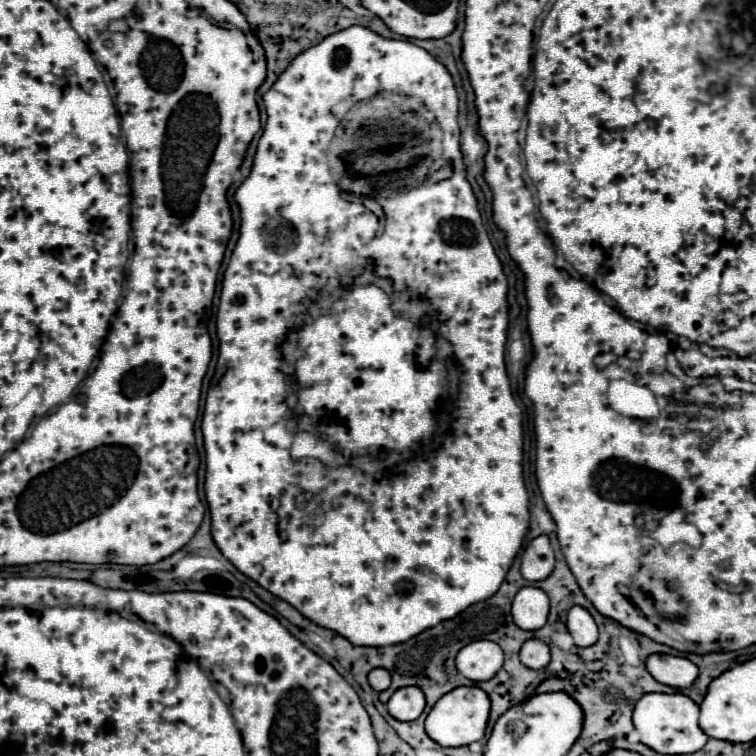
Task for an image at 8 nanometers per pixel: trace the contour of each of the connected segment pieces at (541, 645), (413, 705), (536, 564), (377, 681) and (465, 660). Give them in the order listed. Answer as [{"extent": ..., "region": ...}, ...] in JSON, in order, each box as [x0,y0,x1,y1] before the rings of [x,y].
[{"extent":[521,638,549,670],"region":[[[531,638],[521,646],[521,662],[533,670],[541,670],[549,664],[549,646],[543,640]]]},{"extent":[387,686,425,720],"region":[[[405,686],[391,696],[387,708],[397,720],[417,720],[425,708],[425,694],[417,686]]]},{"extent":[521,534,555,582],"region":[[[545,534],[533,538],[521,558],[521,574],[525,580],[529,582],[537,582],[537,580],[545,580],[555,566],[555,556],[553,556],[553,548],[549,544],[549,538]]]},{"extent":[369,668,391,692],"region":[[[373,668],[369,672],[369,684],[381,692],[381,690],[387,690],[389,684],[391,684],[391,674],[385,670],[385,668]]]},{"extent":[457,640,503,680],"region":[[[489,640],[467,644],[457,654],[457,670],[469,680],[489,680],[503,666],[503,650]]]}]

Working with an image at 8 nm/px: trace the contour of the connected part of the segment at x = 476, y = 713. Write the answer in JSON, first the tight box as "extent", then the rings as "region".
{"extent":[425,686,491,748],"region":[[[459,686],[437,700],[437,704],[427,714],[425,730],[429,738],[443,748],[467,746],[485,736],[489,712],[491,712],[491,700],[479,686]]]}

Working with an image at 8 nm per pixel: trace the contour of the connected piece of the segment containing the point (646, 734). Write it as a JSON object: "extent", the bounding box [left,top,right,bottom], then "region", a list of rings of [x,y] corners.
{"extent":[633,694,707,754],"region":[[[645,694],[635,710],[633,710],[633,724],[641,734],[641,742],[661,754],[693,754],[701,750],[707,742],[707,734],[697,724],[699,706],[685,694]]]}

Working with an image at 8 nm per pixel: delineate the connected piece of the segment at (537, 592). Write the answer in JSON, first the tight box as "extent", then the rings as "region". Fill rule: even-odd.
{"extent":[511,586,549,630],"region":[[[525,586],[517,592],[511,606],[513,622],[523,630],[539,630],[547,622],[549,598],[541,588]]]}

